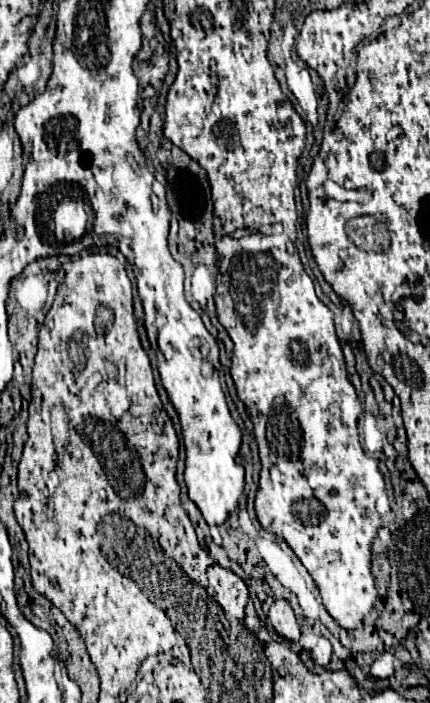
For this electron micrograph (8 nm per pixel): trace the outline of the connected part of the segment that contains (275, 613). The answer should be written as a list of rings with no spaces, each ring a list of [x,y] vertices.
[[[274,600],[270,606],[270,612],[268,612],[268,620],[274,626],[274,630],[280,636],[284,636],[286,640],[290,640],[290,642],[300,640],[300,626],[294,618],[294,612],[292,612],[292,606],[288,604],[288,600]]]

